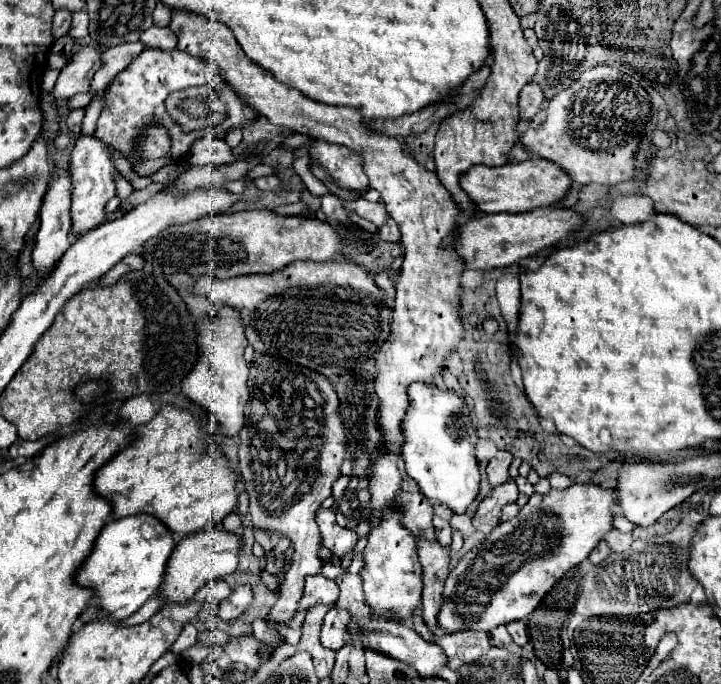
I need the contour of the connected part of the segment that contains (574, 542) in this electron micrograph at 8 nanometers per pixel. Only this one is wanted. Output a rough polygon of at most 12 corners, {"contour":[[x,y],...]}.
{"contour":[[616,489],[534,493],[456,563],[446,633],[526,619],[610,531]]}

